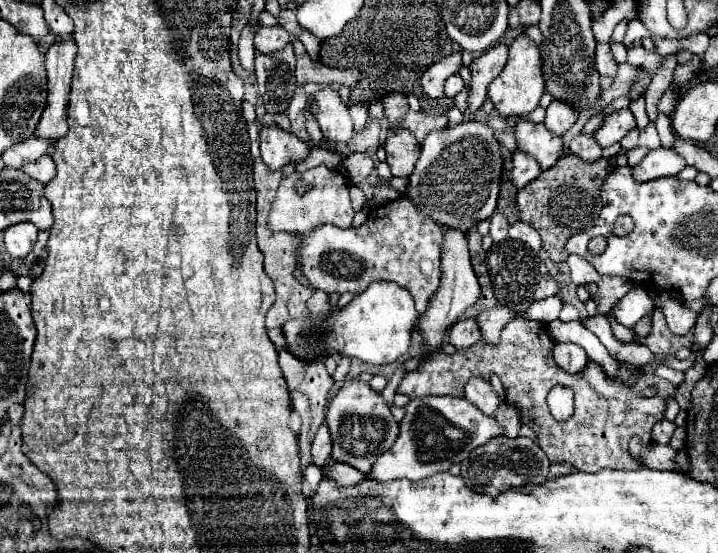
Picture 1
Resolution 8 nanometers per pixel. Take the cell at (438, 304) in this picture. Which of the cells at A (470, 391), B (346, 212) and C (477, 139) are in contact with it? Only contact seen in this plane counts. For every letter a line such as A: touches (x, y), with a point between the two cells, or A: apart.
A: apart
B: apart
C: touches (456, 228)

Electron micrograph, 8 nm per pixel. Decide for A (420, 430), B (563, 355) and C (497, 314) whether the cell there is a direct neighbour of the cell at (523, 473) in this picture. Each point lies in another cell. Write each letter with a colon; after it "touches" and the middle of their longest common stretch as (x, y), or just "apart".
A: touches (481, 446)
B: apart
C: apart

